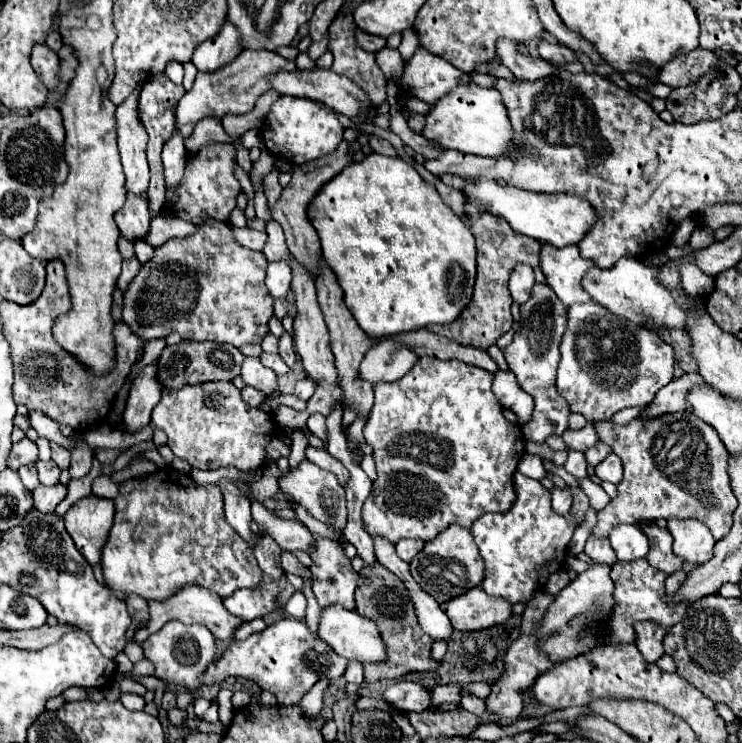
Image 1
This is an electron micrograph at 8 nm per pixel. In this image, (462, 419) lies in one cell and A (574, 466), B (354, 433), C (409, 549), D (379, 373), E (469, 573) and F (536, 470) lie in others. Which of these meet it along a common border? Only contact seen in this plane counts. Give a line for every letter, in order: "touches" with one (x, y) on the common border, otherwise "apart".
A: apart
B: touches (363, 429)
C: touches (411, 538)
D: touches (398, 379)
E: touches (445, 529)
F: touches (520, 461)

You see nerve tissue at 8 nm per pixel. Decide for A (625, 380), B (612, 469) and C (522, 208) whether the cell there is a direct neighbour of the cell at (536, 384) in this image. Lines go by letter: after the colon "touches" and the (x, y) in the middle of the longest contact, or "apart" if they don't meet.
A: touches (559, 362)
B: apart
C: apart

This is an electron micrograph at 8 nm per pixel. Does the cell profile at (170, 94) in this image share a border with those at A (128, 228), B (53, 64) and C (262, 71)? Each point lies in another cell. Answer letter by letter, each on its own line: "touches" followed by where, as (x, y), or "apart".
A: touches (148, 208)
B: apart
C: touches (175, 109)

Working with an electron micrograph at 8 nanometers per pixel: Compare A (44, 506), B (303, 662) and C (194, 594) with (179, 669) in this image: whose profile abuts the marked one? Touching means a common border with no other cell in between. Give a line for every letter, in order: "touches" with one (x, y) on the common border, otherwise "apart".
A: apart
B: touches (207, 668)
C: touches (191, 624)

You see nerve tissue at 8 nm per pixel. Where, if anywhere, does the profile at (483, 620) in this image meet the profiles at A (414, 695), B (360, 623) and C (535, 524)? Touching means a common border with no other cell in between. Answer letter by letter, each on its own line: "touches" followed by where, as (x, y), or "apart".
A: apart
B: apart
C: touches (495, 595)

